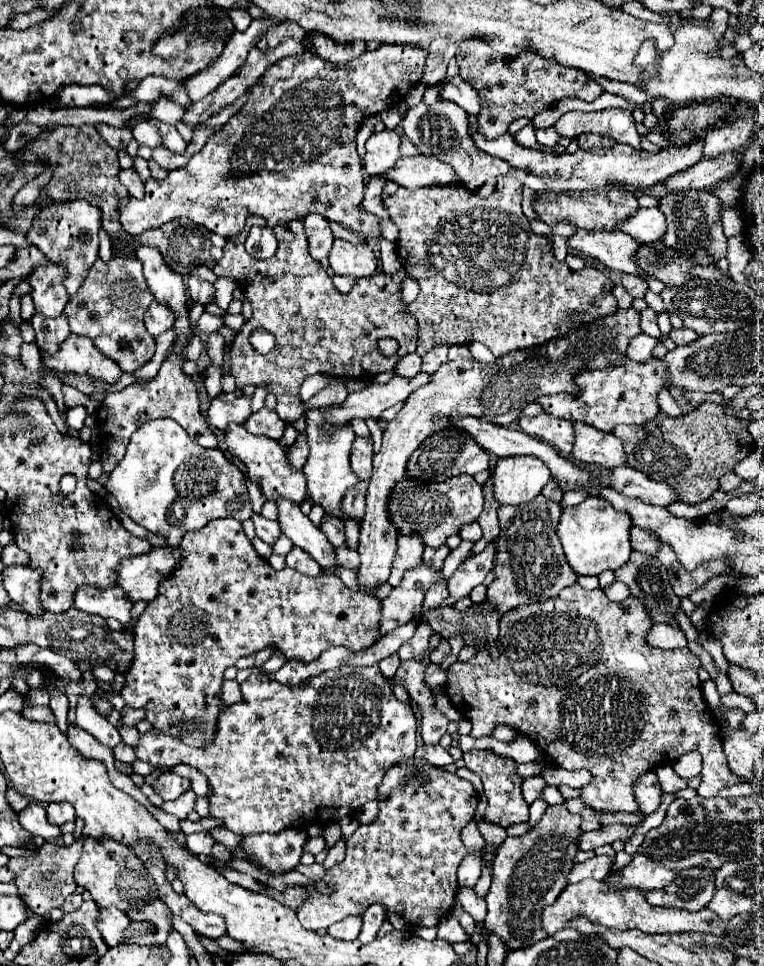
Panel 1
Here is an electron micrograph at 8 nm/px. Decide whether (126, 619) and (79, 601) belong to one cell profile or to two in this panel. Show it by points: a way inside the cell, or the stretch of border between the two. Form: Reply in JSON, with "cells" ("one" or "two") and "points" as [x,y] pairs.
{"cells":"one","points":[[103,603]]}

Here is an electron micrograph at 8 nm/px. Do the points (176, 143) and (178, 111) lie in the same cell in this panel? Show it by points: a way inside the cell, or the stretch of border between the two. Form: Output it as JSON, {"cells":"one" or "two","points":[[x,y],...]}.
{"cells":"two","points":[[149,119],[157,118],[158,120],[160,120],[160,122],[175,125]]}

